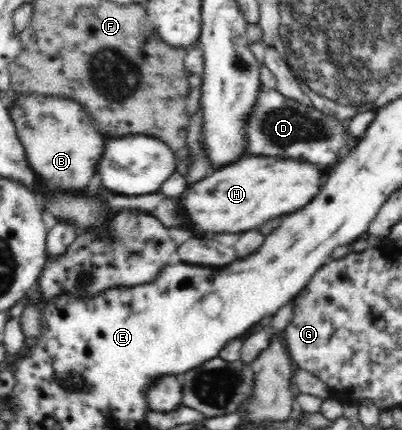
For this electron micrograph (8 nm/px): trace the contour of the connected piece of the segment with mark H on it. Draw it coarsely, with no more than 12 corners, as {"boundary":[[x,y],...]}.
{"boundary":[[245,157],[189,185],[197,237],[301,209],[324,177],[308,161]]}

